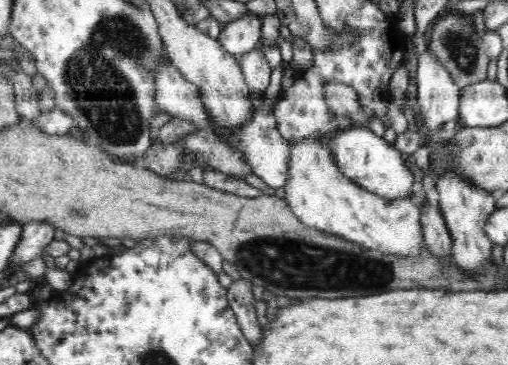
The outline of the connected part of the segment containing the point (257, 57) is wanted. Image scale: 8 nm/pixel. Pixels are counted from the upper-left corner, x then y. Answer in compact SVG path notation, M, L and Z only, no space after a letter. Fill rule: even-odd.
M262 49L250 51L237 56L245 82L253 96L264 95L270 85L272 67Z

